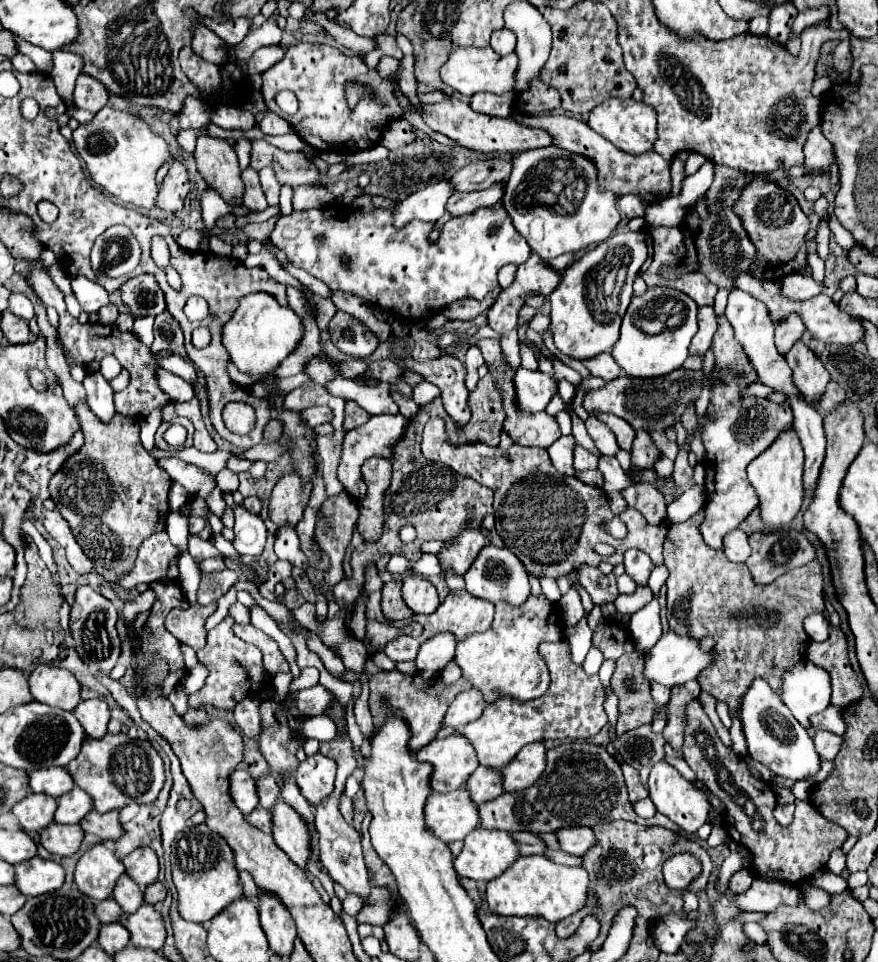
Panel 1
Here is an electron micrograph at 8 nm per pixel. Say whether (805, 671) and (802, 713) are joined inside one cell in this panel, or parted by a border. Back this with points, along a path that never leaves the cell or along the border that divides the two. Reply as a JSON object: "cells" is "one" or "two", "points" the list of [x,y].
{"cells":"one","points":[[800,692]]}

